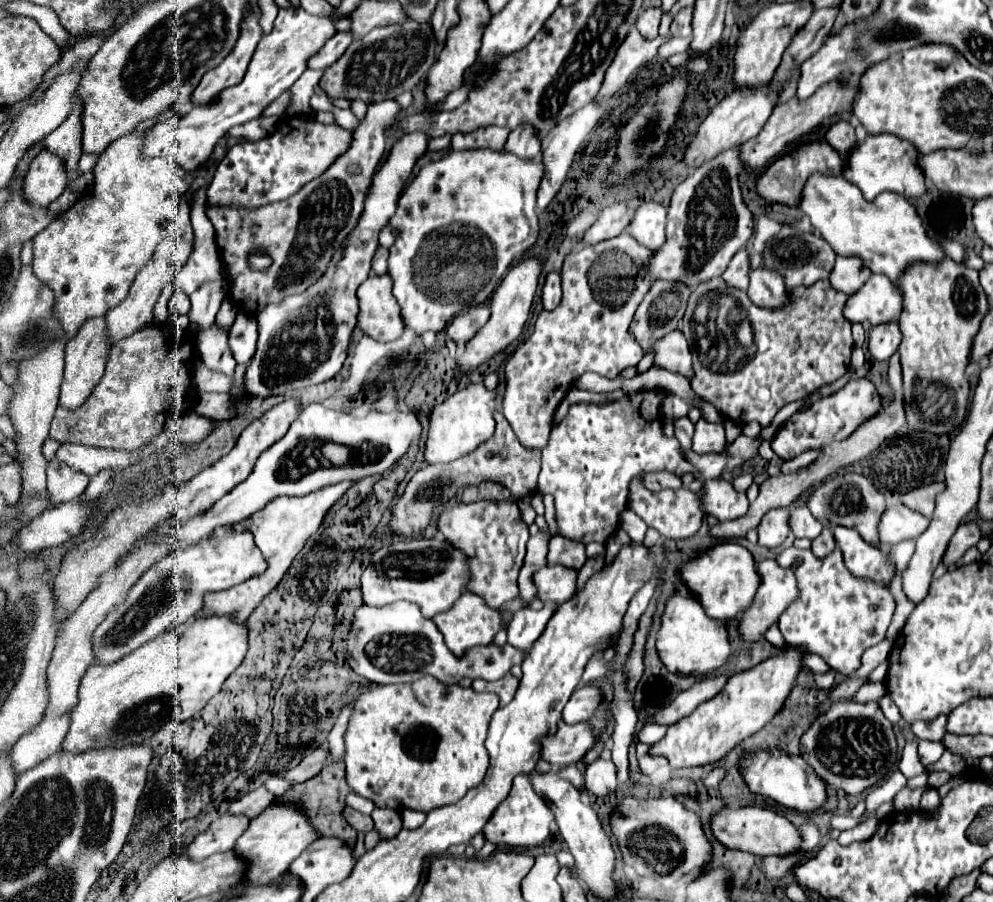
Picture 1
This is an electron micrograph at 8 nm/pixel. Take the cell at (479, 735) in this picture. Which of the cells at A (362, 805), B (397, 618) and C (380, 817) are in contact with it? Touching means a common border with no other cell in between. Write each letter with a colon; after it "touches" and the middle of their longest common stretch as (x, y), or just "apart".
A: touches (364, 798)
B: touches (415, 680)
C: touches (388, 808)

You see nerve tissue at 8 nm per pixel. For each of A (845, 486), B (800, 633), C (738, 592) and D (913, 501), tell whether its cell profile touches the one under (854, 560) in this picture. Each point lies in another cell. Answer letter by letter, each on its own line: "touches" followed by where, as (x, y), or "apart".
A: touches (856, 532)
B: touches (855, 574)
C: apart
D: apart

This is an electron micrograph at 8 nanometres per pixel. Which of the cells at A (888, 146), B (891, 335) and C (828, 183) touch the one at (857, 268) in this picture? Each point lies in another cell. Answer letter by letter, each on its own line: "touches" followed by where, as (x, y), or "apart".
A: apart
B: apart
C: touches (858, 258)

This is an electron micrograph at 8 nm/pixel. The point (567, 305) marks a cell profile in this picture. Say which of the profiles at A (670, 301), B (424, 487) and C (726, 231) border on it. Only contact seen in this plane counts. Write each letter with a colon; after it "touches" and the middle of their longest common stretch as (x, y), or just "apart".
A: touches (634, 315)
B: touches (516, 433)
C: touches (648, 267)

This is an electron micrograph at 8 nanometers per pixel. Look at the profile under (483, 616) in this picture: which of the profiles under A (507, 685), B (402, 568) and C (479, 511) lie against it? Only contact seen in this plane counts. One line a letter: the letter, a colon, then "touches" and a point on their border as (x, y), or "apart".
A: apart
B: touches (451, 606)
C: touches (482, 598)

